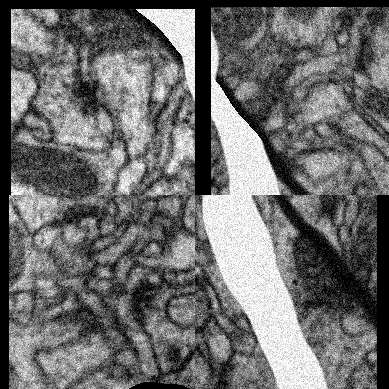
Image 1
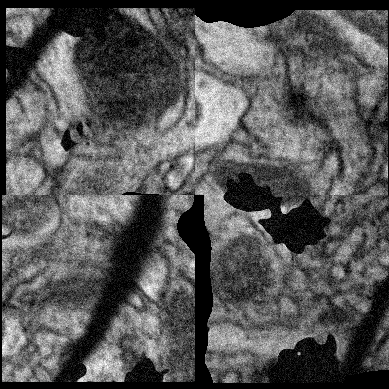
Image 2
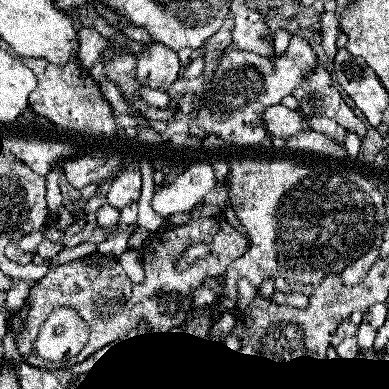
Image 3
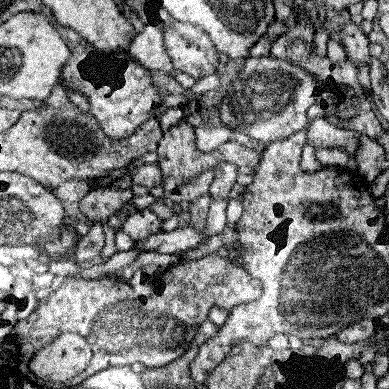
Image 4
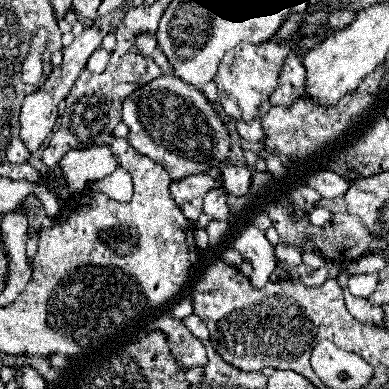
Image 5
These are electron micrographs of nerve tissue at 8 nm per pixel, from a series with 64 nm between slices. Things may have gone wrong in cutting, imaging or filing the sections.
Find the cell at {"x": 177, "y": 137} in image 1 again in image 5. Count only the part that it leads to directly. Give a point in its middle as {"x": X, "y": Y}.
{"x": 236, "y": 180}

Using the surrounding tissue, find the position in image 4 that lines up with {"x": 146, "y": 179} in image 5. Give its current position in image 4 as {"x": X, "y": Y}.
{"x": 286, "y": 155}

